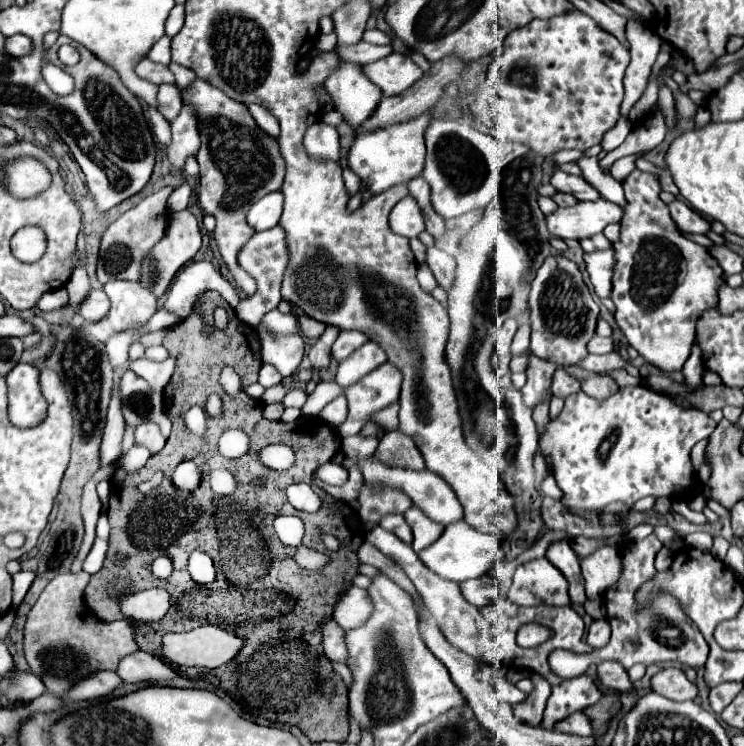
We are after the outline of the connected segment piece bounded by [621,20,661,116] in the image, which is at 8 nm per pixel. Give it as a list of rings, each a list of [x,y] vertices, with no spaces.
[[[635,20],[627,22],[625,36],[631,46],[631,64],[625,72],[625,100],[621,104],[621,114],[627,116],[629,108],[641,98],[645,92],[647,80],[651,76],[651,66],[657,60],[661,38],[657,34],[649,34]]]

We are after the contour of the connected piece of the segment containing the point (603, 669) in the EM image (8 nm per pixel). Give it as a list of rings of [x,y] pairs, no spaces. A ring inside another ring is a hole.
[[[611,660],[601,662],[597,666],[597,676],[611,690],[617,690],[617,692],[633,692],[633,682],[629,680],[627,670],[617,660],[613,660],[613,662]]]

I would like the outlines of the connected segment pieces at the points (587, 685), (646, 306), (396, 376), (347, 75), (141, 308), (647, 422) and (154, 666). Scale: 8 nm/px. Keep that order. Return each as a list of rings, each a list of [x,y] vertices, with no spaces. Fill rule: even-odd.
[[[581,674],[577,678],[563,680],[561,684],[551,688],[551,696],[547,700],[545,720],[543,720],[545,730],[547,728],[553,730],[553,724],[557,720],[569,716],[571,712],[593,706],[599,698],[601,698],[601,688],[595,678]]]
[[[633,170],[623,180],[623,190],[627,206],[621,222],[621,242],[613,244],[613,250],[617,254],[613,290],[613,302],[617,308],[615,320],[627,342],[639,352],[639,356],[645,358],[645,362],[661,368],[663,372],[681,370],[687,358],[691,356],[691,348],[695,342],[695,324],[699,320],[699,314],[707,310],[707,306],[715,306],[717,302],[717,288],[725,280],[723,270],[719,268],[715,258],[711,258],[707,248],[679,234],[675,222],[669,216],[667,204],[659,200],[661,188],[653,174]]]
[[[385,362],[371,374],[365,374],[363,380],[347,386],[343,394],[349,402],[349,416],[339,426],[339,434],[343,438],[359,434],[375,410],[385,408],[399,398],[401,382],[403,372],[395,364]]]
[[[339,58],[335,70],[327,76],[325,88],[333,98],[335,110],[345,116],[345,122],[355,130],[365,122],[381,102],[381,90],[363,74],[361,64]]]
[[[111,280],[103,286],[111,300],[111,310],[107,318],[99,324],[85,324],[83,332],[105,342],[111,334],[127,330],[135,322],[145,322],[157,312],[157,296],[139,282]]]
[[[647,386],[619,388],[619,392],[605,400],[595,400],[581,390],[567,396],[559,416],[549,420],[545,432],[539,438],[539,448],[553,462],[553,476],[563,492],[563,506],[571,514],[583,518],[587,524],[599,526],[599,510],[611,502],[621,500],[633,506],[639,498],[645,496],[677,498],[677,492],[693,492],[679,494],[687,500],[701,492],[701,484],[695,478],[695,468],[691,462],[691,448],[699,440],[707,438],[715,428],[717,422],[711,420],[705,412],[683,410],[669,396],[659,394]]]
[[[135,652],[123,658],[117,674],[129,684],[151,684],[151,686],[177,678],[177,672],[171,666],[167,666],[163,660],[147,652]]]

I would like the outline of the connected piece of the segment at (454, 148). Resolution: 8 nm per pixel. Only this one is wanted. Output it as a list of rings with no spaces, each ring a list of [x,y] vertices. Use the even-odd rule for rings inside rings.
[[[431,118],[429,126],[425,128],[425,144],[427,144],[427,164],[421,176],[431,186],[433,208],[445,220],[487,206],[499,194],[503,178],[503,158],[507,154],[505,148],[493,136],[483,134],[473,126],[457,120]]]

